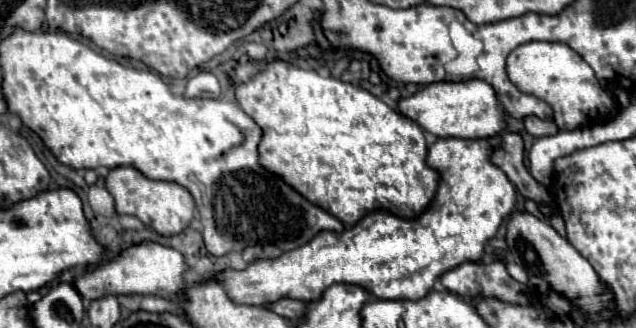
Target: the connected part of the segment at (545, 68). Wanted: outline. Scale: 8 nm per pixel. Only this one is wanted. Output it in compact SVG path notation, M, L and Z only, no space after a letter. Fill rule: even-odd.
M531 42L515 48L507 58L509 80L527 94L533 94L553 108L553 120L561 130L575 130L579 126L593 126L613 118L613 100L599 98L601 86L591 66L573 52L567 44L559 42Z

